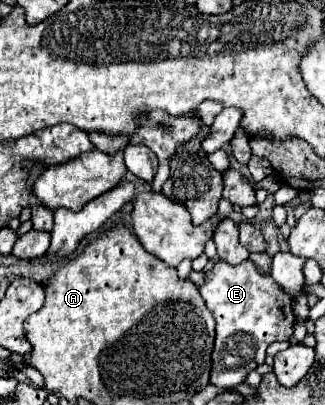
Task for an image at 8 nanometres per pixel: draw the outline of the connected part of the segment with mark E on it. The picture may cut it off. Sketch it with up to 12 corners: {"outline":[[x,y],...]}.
{"outline":[[250,260],[200,286],[210,384],[234,388],[292,336],[292,298]]}

